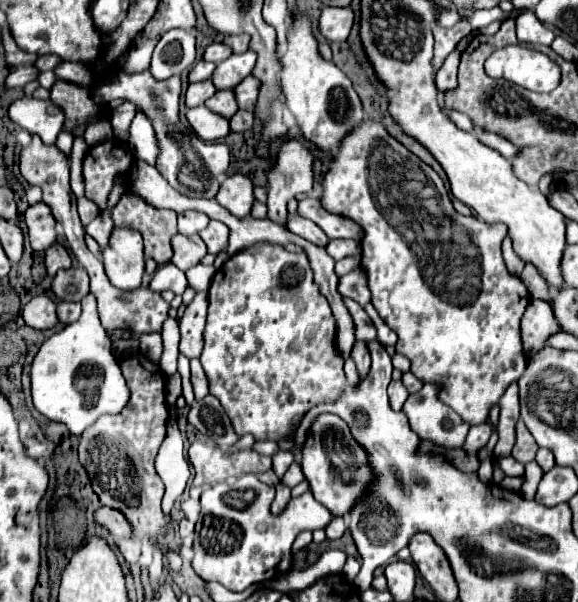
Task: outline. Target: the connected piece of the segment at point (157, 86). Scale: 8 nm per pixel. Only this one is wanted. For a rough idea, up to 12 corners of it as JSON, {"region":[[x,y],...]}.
{"region":[[120,71],[94,101],[124,97],[154,117],[160,175],[182,195],[214,199],[230,165],[224,143],[182,131],[180,77]]}

